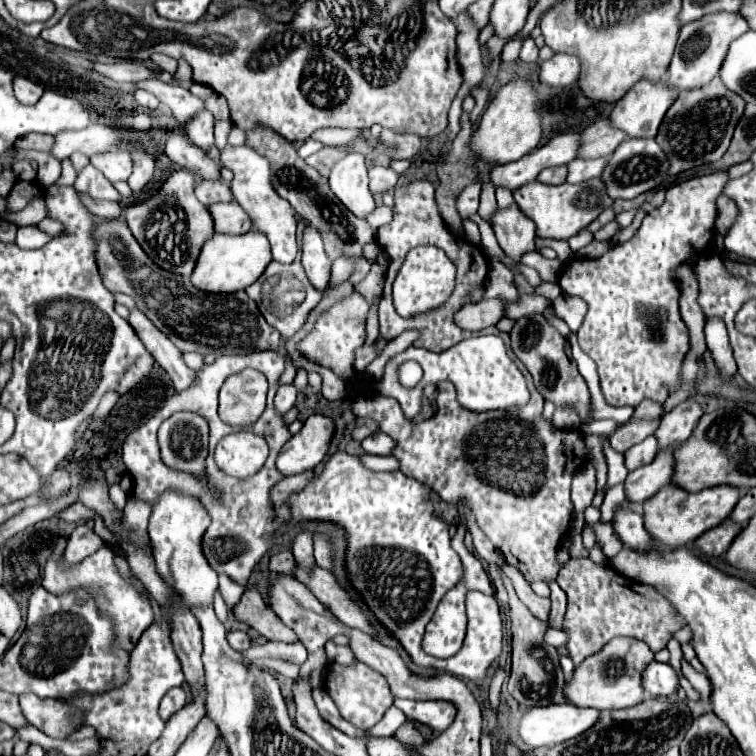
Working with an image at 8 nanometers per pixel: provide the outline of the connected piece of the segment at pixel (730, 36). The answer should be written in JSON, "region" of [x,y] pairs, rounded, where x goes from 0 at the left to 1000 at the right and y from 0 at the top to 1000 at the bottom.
{"region":[[[960,15],[937,17],[910,33],[905,33],[899,41],[894,70],[884,89],[881,107],[897,118],[926,115],[926,112],[939,110],[952,97],[952,89],[958,83],[966,57],[971,52],[976,52],[979,46],[984,46],[987,41],[992,41],[989,28],[979,17],[960,17]]]}

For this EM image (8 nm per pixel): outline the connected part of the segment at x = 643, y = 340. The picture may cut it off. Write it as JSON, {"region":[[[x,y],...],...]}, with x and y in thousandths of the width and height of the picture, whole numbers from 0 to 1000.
{"region":[[[958,226],[939,229],[931,234],[918,234],[905,242],[897,242],[881,253],[878,269],[860,279],[847,303],[828,321],[807,327],[796,343],[757,343],[746,351],[746,358],[738,369],[743,388],[762,390],[778,403],[778,414],[772,427],[765,435],[765,454],[770,464],[786,475],[794,496],[794,512],[804,536],[841,538],[849,528],[865,528],[878,533],[884,522],[899,507],[899,491],[905,475],[913,464],[913,443],[910,433],[899,419],[897,396],[899,396],[899,374],[892,366],[892,358],[915,340],[929,340],[942,332],[944,316],[944,295],[947,295],[947,263],[955,255],[963,234]]]}

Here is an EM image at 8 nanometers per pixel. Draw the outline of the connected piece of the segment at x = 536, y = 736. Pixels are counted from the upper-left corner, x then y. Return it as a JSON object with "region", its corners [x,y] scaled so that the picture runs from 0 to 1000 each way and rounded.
{"region":[[[728,933],[728,935],[704,935],[688,951],[685,972],[701,988],[730,988],[743,980],[751,980],[791,951],[791,940],[770,938],[759,933]]]}

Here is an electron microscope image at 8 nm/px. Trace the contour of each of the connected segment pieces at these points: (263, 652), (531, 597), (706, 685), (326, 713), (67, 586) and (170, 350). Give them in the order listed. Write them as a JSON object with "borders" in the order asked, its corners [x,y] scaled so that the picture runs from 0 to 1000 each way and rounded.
{"borders":[[[[349,851],[349,853],[333,853],[331,858],[320,861],[320,869],[325,874],[336,874],[341,869],[357,869],[357,872],[373,872],[392,880],[399,880],[407,869],[405,856],[399,851]]],[[[667,747],[664,755],[675,763],[680,779],[683,779],[685,792],[688,792],[688,795],[690,795],[690,798],[693,798],[693,800],[696,800],[712,819],[725,821],[725,813],[728,813],[728,792],[717,792],[717,790],[712,790],[712,787],[701,779],[701,771],[693,766],[693,761],[690,761],[683,750],[677,750],[677,747]]],[[[902,872],[899,880],[902,880],[905,896],[907,896],[907,898],[915,903],[915,909],[929,919],[929,927],[937,927],[937,922],[939,922],[939,901],[937,901],[937,896],[934,896],[931,890],[918,888],[907,872]]],[[[415,911],[415,914],[413,914],[413,922],[415,922],[415,930],[418,930],[426,951],[431,951],[439,962],[444,962],[444,964],[450,964],[452,970],[466,972],[466,975],[479,975],[479,972],[484,970],[484,967],[471,964],[468,959],[463,959],[463,956],[458,956],[458,954],[452,951],[452,946],[447,943],[442,927],[437,925],[437,919],[434,919],[429,911]]],[[[132,724],[124,734],[114,737],[108,745],[103,745],[103,750],[98,750],[95,755],[85,755],[79,750],[82,734],[74,734],[71,729],[71,739],[66,739],[66,745],[61,745],[58,753],[58,766],[56,766],[56,776],[63,779],[71,787],[82,787],[90,784],[95,779],[114,779],[130,806],[148,819],[148,837],[151,837],[151,856],[164,858],[164,861],[175,861],[177,853],[183,851],[188,835],[201,824],[201,803],[193,792],[185,790],[185,784],[156,758],[153,747],[151,747],[151,734],[143,729],[143,724]]],[[[183,406],[172,411],[169,427],[177,433],[193,462],[204,470],[204,478],[225,496],[230,512],[235,517],[251,512],[251,507],[257,504],[257,491],[243,483],[235,459],[230,459],[230,454],[214,438],[209,438],[206,430],[188,411],[183,411]]]]}

